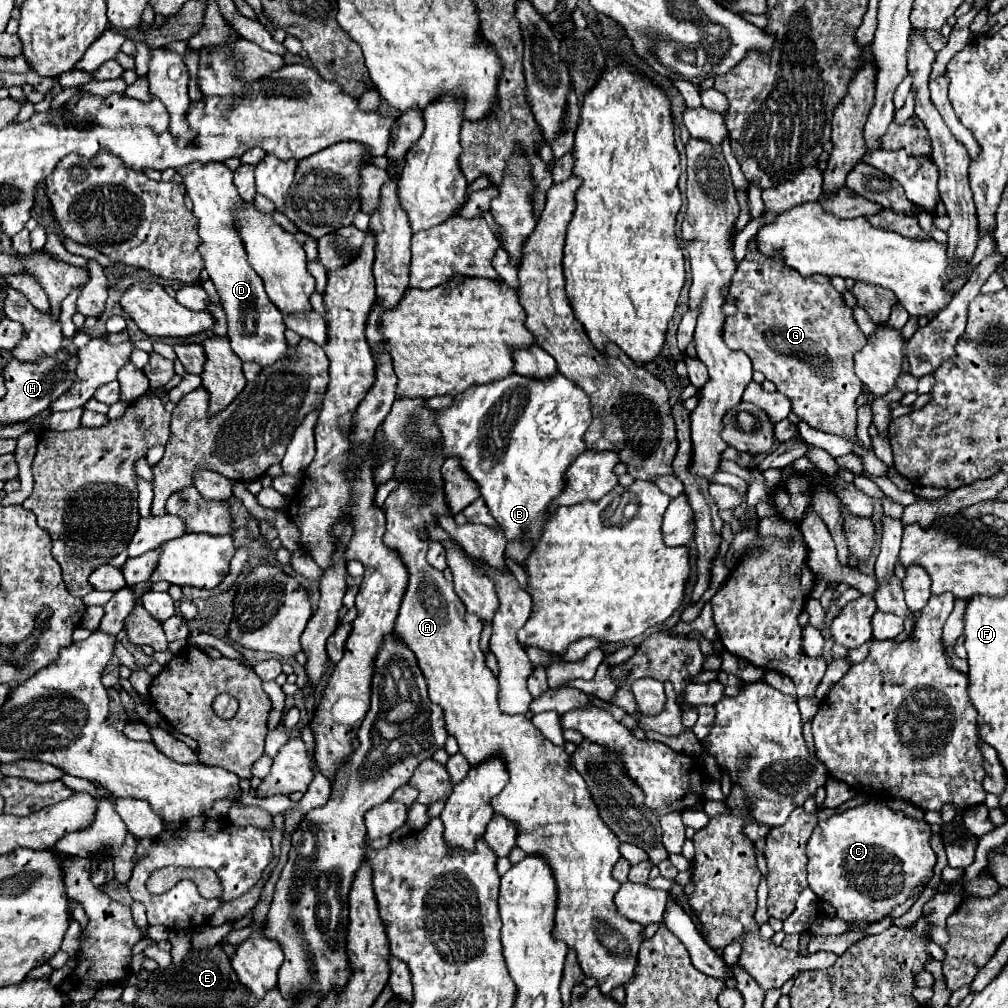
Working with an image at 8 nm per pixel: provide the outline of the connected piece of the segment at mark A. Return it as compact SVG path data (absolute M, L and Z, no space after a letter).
M397 398L385 422L381 424L381 444L389 458L397 458L397 466L393 478L399 482L399 488L387 496L383 504L383 512L387 518L383 544L399 554L403 560L409 584L403 596L399 616L395 620L395 642L405 644L415 652L419 668L427 680L427 690L431 702L439 704L445 712L445 728L451 736L457 738L459 752L469 760L471 766L477 766L485 758L499 754L507 762L509 782L501 790L501 796L491 800L493 810L497 814L507 816L509 820L517 822L519 836L517 846L525 852L541 854L557 880L557 914L555 914L555 940L563 940L569 948L575 950L579 966L587 978L595 978L599 990L609 996L617 986L625 986L635 978L637 966L637 950L643 942L643 926L635 924L623 916L619 916L613 896L619 890L619 882L611 876L615 862L621 858L619 854L619 840L607 828L607 824L599 818L599 810L591 800L585 780L577 774L575 768L569 766L569 754L563 746L555 746L547 740L523 714L503 714L497 706L497 678L487 668L485 656L479 650L479 636L481 636L481 622L477 616L467 614L463 600L459 600L453 584L445 580L443 572L431 568L427 564L427 548L429 538L421 538L421 532L429 530L429 526L439 526L439 516L451 516L451 510L445 502L443 492L443 446L439 444L439 428L435 424L435 410L427 408L425 398Z

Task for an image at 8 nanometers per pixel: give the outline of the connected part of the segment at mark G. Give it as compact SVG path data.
M749 250L747 256L739 262L739 268L733 276L733 284L729 288L731 296L737 298L737 314L729 316L723 326L725 344L731 350L743 350L751 362L753 370L765 374L779 392L783 392L791 400L793 412L803 418L811 428L823 430L829 434L847 436L853 442L853 454L861 456L863 467L882 467L882 476L887 473L887 466L873 454L863 450L855 440L857 426L857 396L861 394L863 384L853 370L853 354L863 348L867 342L859 324L853 318L853 310L845 304L843 296L833 288L827 276L809 276L803 278L787 264L779 264L779 260L767 260L759 250Z

